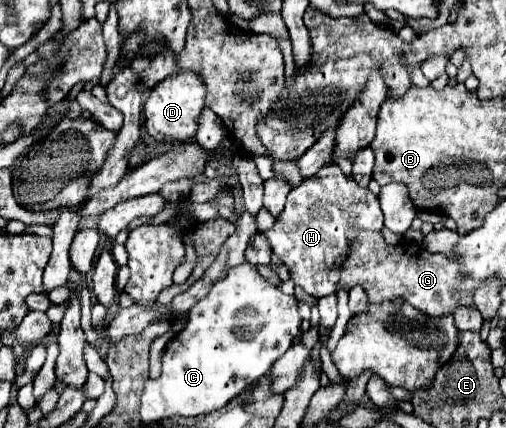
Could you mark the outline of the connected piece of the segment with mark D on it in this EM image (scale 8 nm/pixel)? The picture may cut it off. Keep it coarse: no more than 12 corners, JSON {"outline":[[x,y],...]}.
{"outline":[[191,70],[161,80],[143,108],[159,142],[189,142],[205,108]]}

